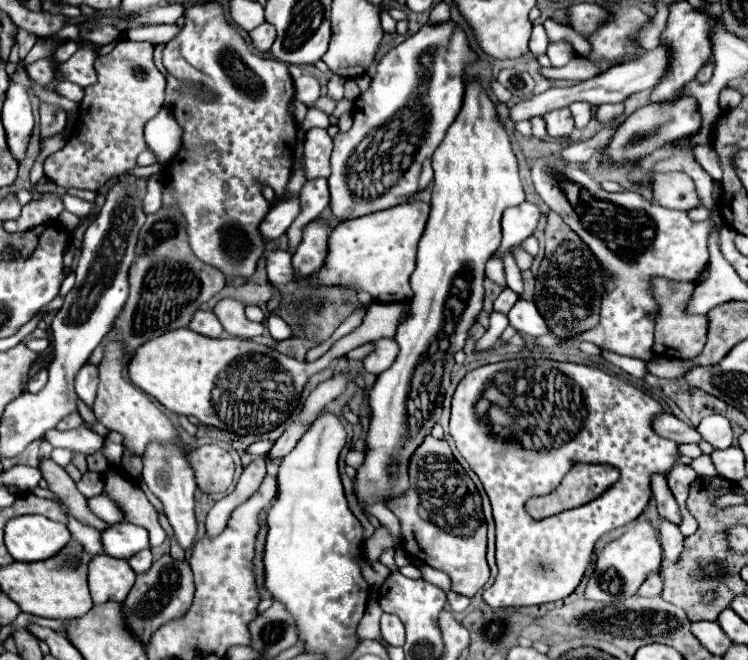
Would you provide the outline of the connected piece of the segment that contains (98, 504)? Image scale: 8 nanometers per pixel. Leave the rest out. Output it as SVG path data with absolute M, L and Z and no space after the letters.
M104 493L88 499L88 507L92 509L92 513L96 513L96 517L100 517L106 523L120 523L120 521L124 521L124 515L122 515L120 507L110 497L106 497Z

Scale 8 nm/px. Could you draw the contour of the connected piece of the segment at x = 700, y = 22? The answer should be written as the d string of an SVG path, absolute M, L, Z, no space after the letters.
M678 1L668 5L670 17L668 17L668 27L662 35L662 41L670 47L672 51L672 61L670 61L670 69L666 73L666 77L656 85L654 93L652 93L652 103L660 103L660 101L672 101L678 99L678 91L696 77L698 69L710 59L712 49L710 49L710 39L708 33L712 29L712 19L706 17L702 11L696 11L692 5L688 5L688 1Z

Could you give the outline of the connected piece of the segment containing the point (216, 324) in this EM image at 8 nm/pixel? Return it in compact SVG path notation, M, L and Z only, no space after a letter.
M198 309L194 313L192 321L188 323L188 329L196 331L200 335L206 335L206 337L220 337L224 331L218 317L212 311L204 311L204 309Z

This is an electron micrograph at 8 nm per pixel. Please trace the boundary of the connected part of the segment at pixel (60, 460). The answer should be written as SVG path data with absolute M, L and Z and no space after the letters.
M54 449L50 455L50 459L56 461L60 467L66 467L72 461L72 457L74 457L74 451L70 449Z

